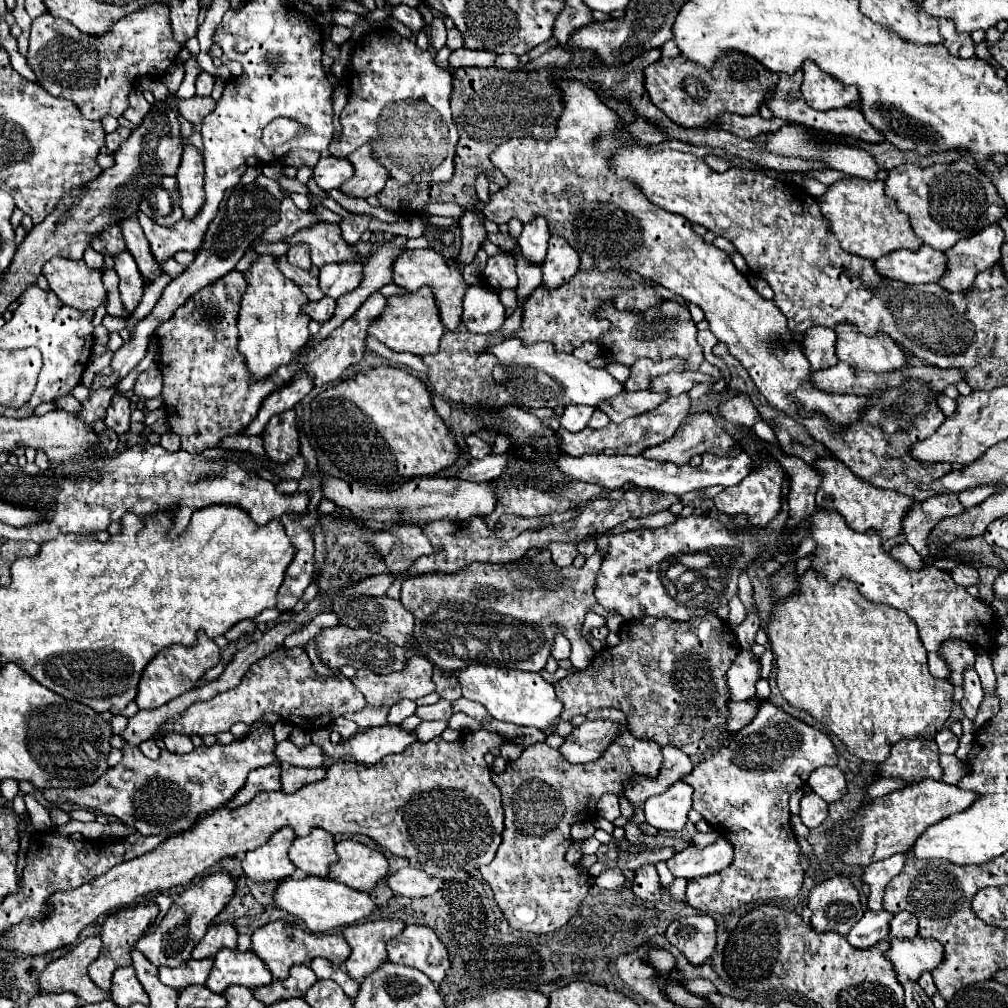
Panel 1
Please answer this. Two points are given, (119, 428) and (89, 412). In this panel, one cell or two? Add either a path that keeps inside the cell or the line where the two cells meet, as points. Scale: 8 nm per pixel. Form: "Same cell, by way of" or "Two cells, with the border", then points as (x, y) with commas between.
Two cells, with the border (104, 420), (106, 417), (107, 409), (111, 404), (111, 399), (114, 398), (114, 396), (118, 392)

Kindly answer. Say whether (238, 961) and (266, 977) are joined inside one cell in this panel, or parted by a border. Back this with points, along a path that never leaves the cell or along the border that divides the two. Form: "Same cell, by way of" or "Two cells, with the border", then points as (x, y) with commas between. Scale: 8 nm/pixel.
Same cell, by way of (254, 977)

